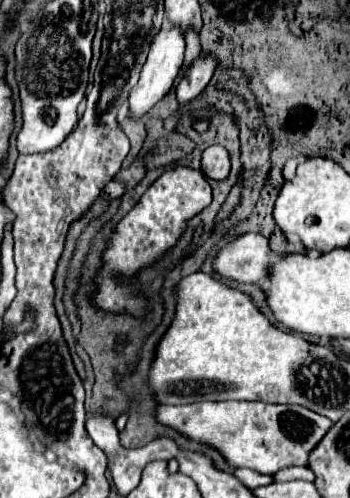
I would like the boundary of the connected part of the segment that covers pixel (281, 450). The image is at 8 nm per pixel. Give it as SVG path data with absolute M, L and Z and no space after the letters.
M196 402L186 406L156 406L154 416L166 428L218 450L230 468L250 468L276 474L286 466L306 466L306 454L324 438L332 420L296 404L266 402Z

